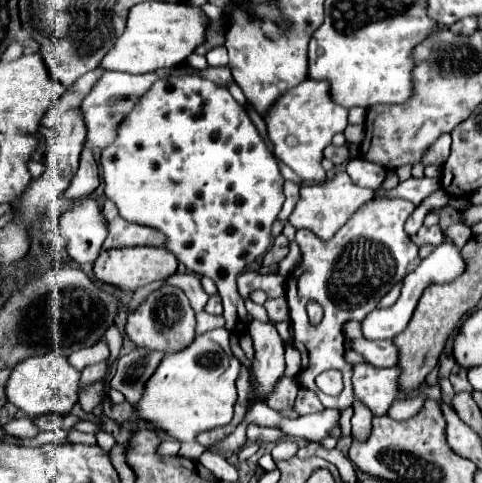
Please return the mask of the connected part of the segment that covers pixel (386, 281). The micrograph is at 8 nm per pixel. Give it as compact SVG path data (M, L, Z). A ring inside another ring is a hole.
M370 199L330 241L314 237L314 233L308 229L296 233L296 241L302 251L302 263L290 273L286 281L286 301L292 315L294 347L302 353L302 371L296 375L296 381L302 387L316 391L322 405L328 409L342 411L354 401L350 383L352 365L344 361L342 325L350 319L362 321L372 309L376 309L392 285L404 277L406 265L418 257L418 247L404 231L404 221L414 209L416 205L406 199ZM308 301L316 301L324 309L324 317L318 325L308 321ZM328 369L338 369L344 377L344 391L336 397L324 395L314 381Z

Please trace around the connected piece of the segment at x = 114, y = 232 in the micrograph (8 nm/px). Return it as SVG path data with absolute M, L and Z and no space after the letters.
M106 199L104 215L108 219L108 237L104 247L106 249L124 249L124 247L162 247L166 237L150 227L132 225L118 215L116 205Z

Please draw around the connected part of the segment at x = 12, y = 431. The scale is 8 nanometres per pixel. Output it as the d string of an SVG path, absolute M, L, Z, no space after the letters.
M12 419L2 427L4 435L10 437L18 437L18 439L26 439L26 437L36 437L38 429L32 423L32 419Z

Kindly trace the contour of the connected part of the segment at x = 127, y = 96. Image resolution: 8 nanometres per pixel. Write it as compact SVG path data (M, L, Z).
M106 71L94 85L94 89L88 93L88 97L80 103L80 111L86 123L86 137L88 143L102 149L106 145L110 145L116 137L116 125L122 119L124 113L128 113L134 103L140 99L140 95L144 91L150 89L150 85L158 79L158 77L166 77L166 71L158 71L158 73L146 73L146 75L128 75L128 73L114 73L114 71Z

